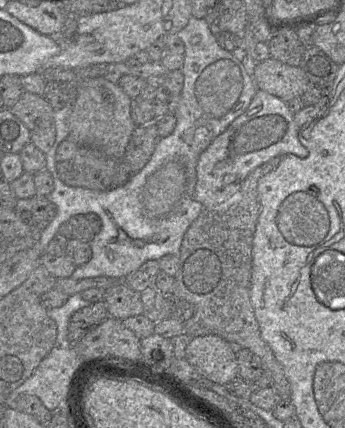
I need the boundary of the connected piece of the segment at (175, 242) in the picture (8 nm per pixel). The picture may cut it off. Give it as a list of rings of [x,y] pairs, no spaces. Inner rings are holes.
[[[191,17],[187,25],[180,30],[177,33],[178,37],[183,41],[184,47],[185,47],[185,56],[184,56],[184,62],[181,67],[181,71],[184,76],[184,82],[183,82],[183,88],[181,90],[181,93],[179,94],[179,104],[178,108],[175,112],[175,117],[176,117],[176,125],[174,130],[171,132],[166,137],[161,137],[156,145],[156,148],[154,150],[154,153],[152,154],[150,160],[148,163],[137,173],[134,174],[133,178],[127,182],[126,184],[119,186],[113,190],[110,191],[100,191],[100,190],[90,190],[87,188],[80,188],[80,187],[71,187],[66,184],[64,184],[58,177],[58,173],[56,170],[56,165],[55,165],[55,157],[56,157],[56,152],[58,149],[58,146],[60,143],[68,138],[68,127],[67,127],[67,118],[72,110],[72,107],[76,101],[77,97],[77,82],[76,82],[76,90],[72,92],[71,98],[68,100],[66,105],[59,109],[55,110],[54,113],[54,126],[56,129],[56,140],[53,144],[53,146],[50,148],[50,150],[46,153],[46,167],[45,169],[51,174],[53,177],[53,190],[52,192],[48,195],[49,199],[57,206],[57,214],[55,215],[54,219],[49,223],[49,225],[43,229],[39,235],[38,235],[38,240],[35,246],[32,248],[36,248],[36,250],[42,254],[45,253],[45,250],[49,243],[54,240],[55,236],[59,233],[59,227],[61,224],[66,223],[69,221],[69,219],[75,215],[80,215],[80,214],[88,214],[88,213],[95,213],[97,214],[102,222],[101,230],[99,231],[98,234],[94,236],[92,241],[89,243],[91,247],[91,252],[92,256],[91,259],[85,263],[84,265],[77,266],[75,269],[74,273],[70,278],[75,279],[75,280],[82,280],[82,279],[88,279],[88,278],[96,278],[96,277],[109,277],[114,280],[123,280],[127,275],[134,271],[138,271],[139,268],[147,261],[159,261],[162,257],[169,255],[169,254],[177,254],[179,253],[179,249],[183,240],[183,237],[190,227],[190,225],[198,218],[200,213],[203,211],[204,207],[203,205],[196,201],[194,199],[194,190],[197,182],[197,173],[196,173],[196,166],[198,159],[201,155],[201,153],[209,146],[209,144],[222,132],[224,132],[228,126],[242,113],[244,113],[248,106],[250,105],[256,91],[258,88],[255,85],[253,75],[250,75],[247,73],[245,67],[243,64],[235,57],[233,56],[232,52],[225,50],[222,48],[216,39],[216,35],[211,32],[211,30],[208,27],[208,24],[204,18],[195,18]]]

